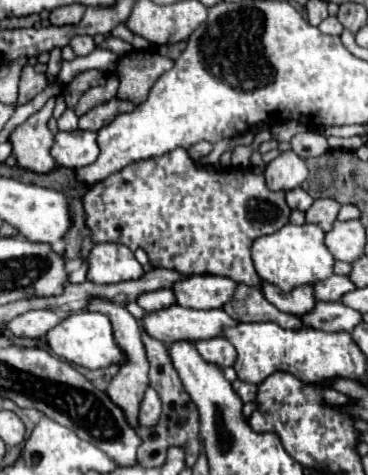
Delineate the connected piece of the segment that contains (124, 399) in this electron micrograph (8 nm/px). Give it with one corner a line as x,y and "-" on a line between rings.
92,298
90,304
88,304
88,310
98,310
102,314
106,314
112,322
112,332
114,332
114,340
116,344
120,346
120,350
124,352
126,356
126,362
120,366
120,372
116,376
110,378
108,382
108,388
106,388
106,394
108,398
124,412
126,416
126,422
130,426
136,426
138,424
138,406
142,402
142,394
148,386
148,358
146,358
146,348
144,348
144,342
142,342
142,330
136,322
136,318
124,308
124,306
118,306
118,304
112,304
112,302
106,302
102,298

